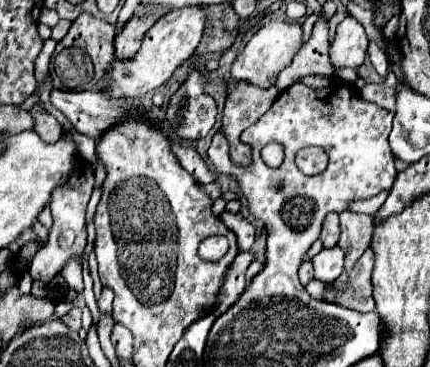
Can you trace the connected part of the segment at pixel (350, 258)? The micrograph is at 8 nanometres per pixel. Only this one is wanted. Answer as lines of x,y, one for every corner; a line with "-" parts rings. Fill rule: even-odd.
342,211
340,213
340,225
342,225
342,235
338,245
344,249
345,261
343,274
334,282
335,286
344,289
347,281
347,272
356,265
360,255
366,251
366,247
372,241
374,235
374,225
370,215
360,215
354,211

